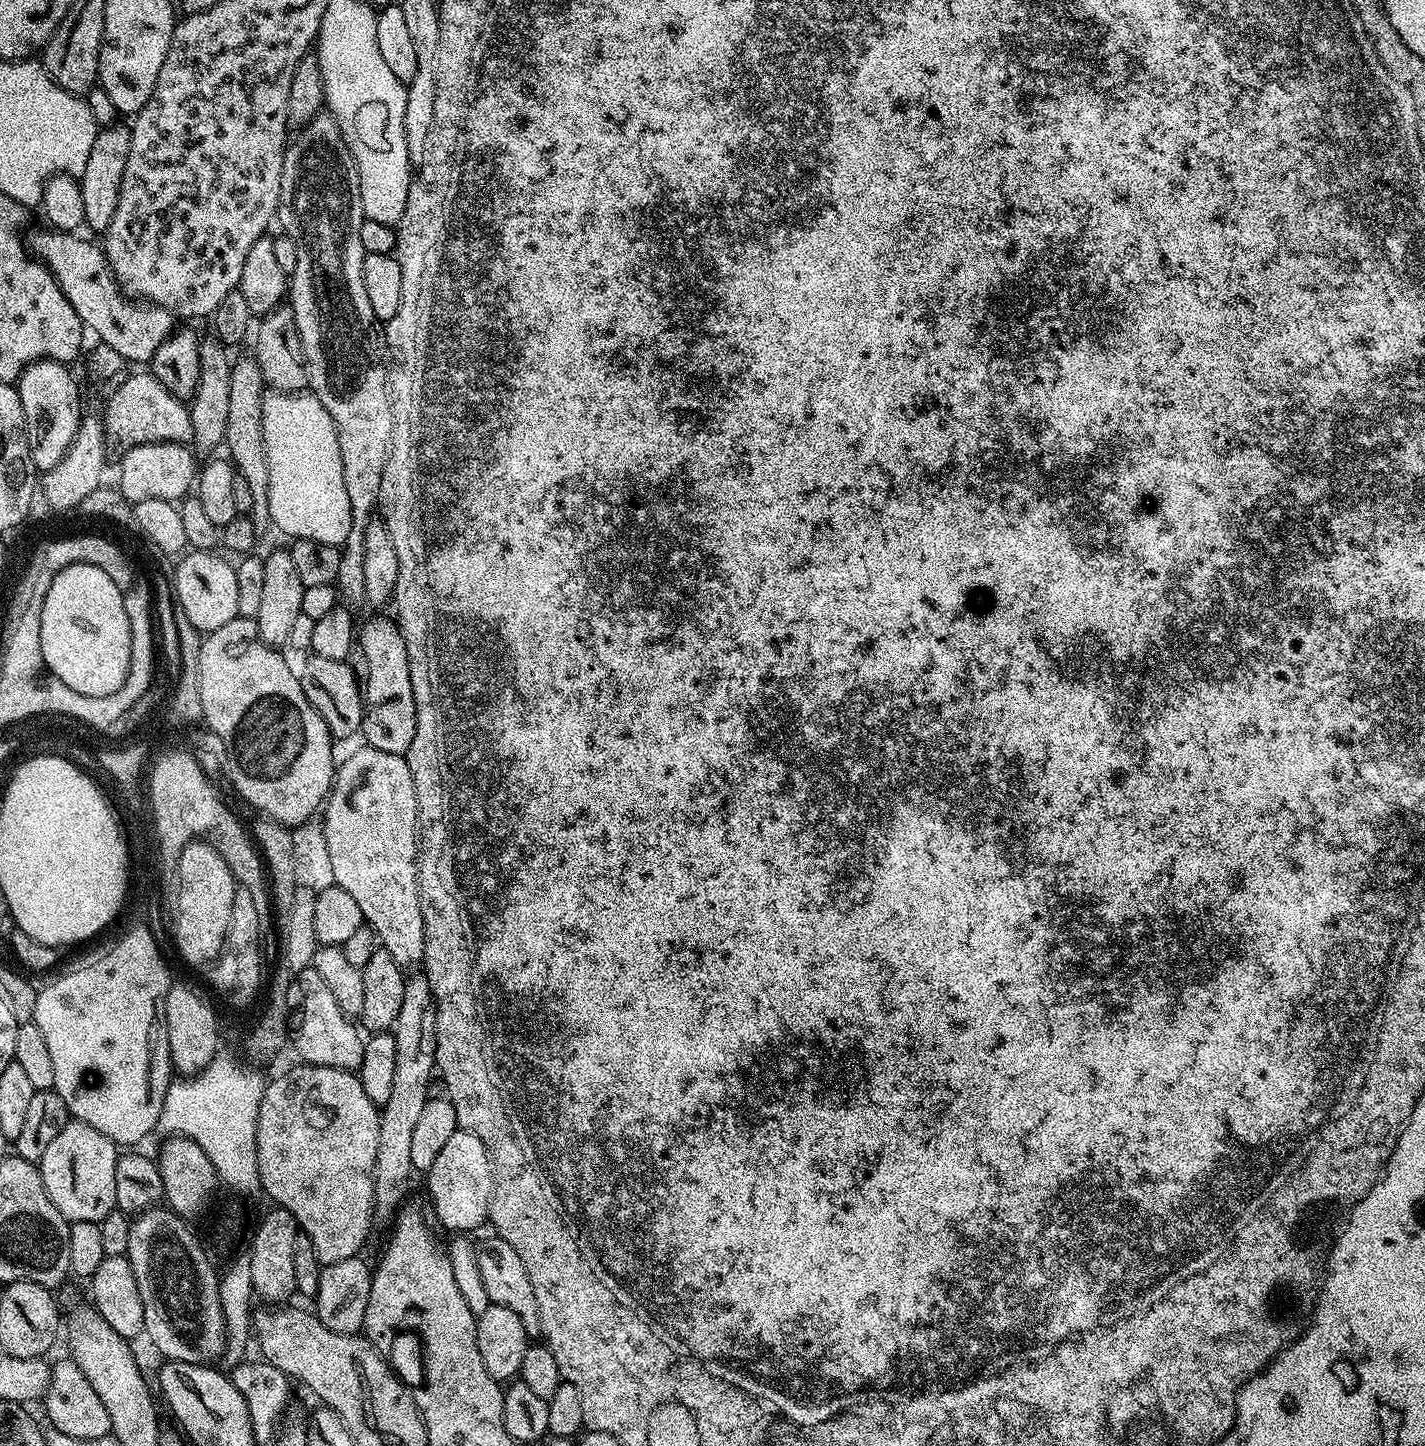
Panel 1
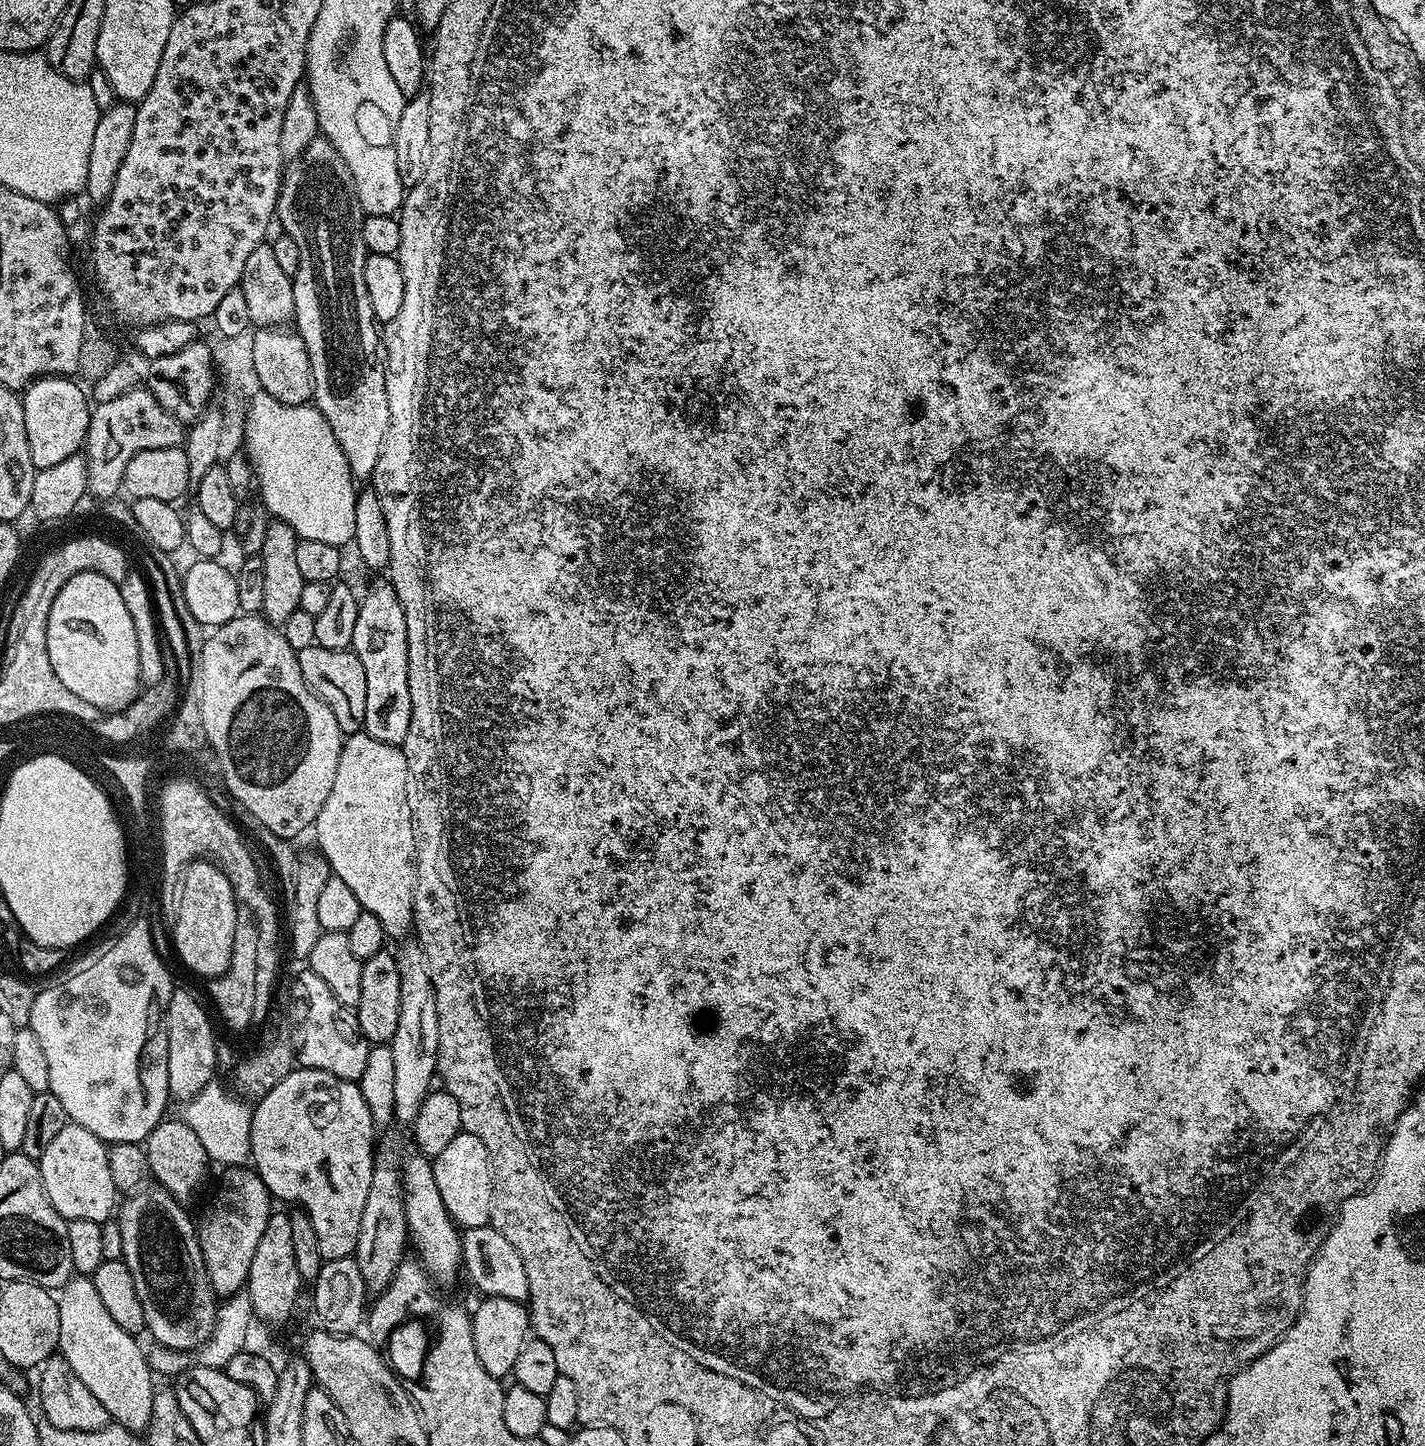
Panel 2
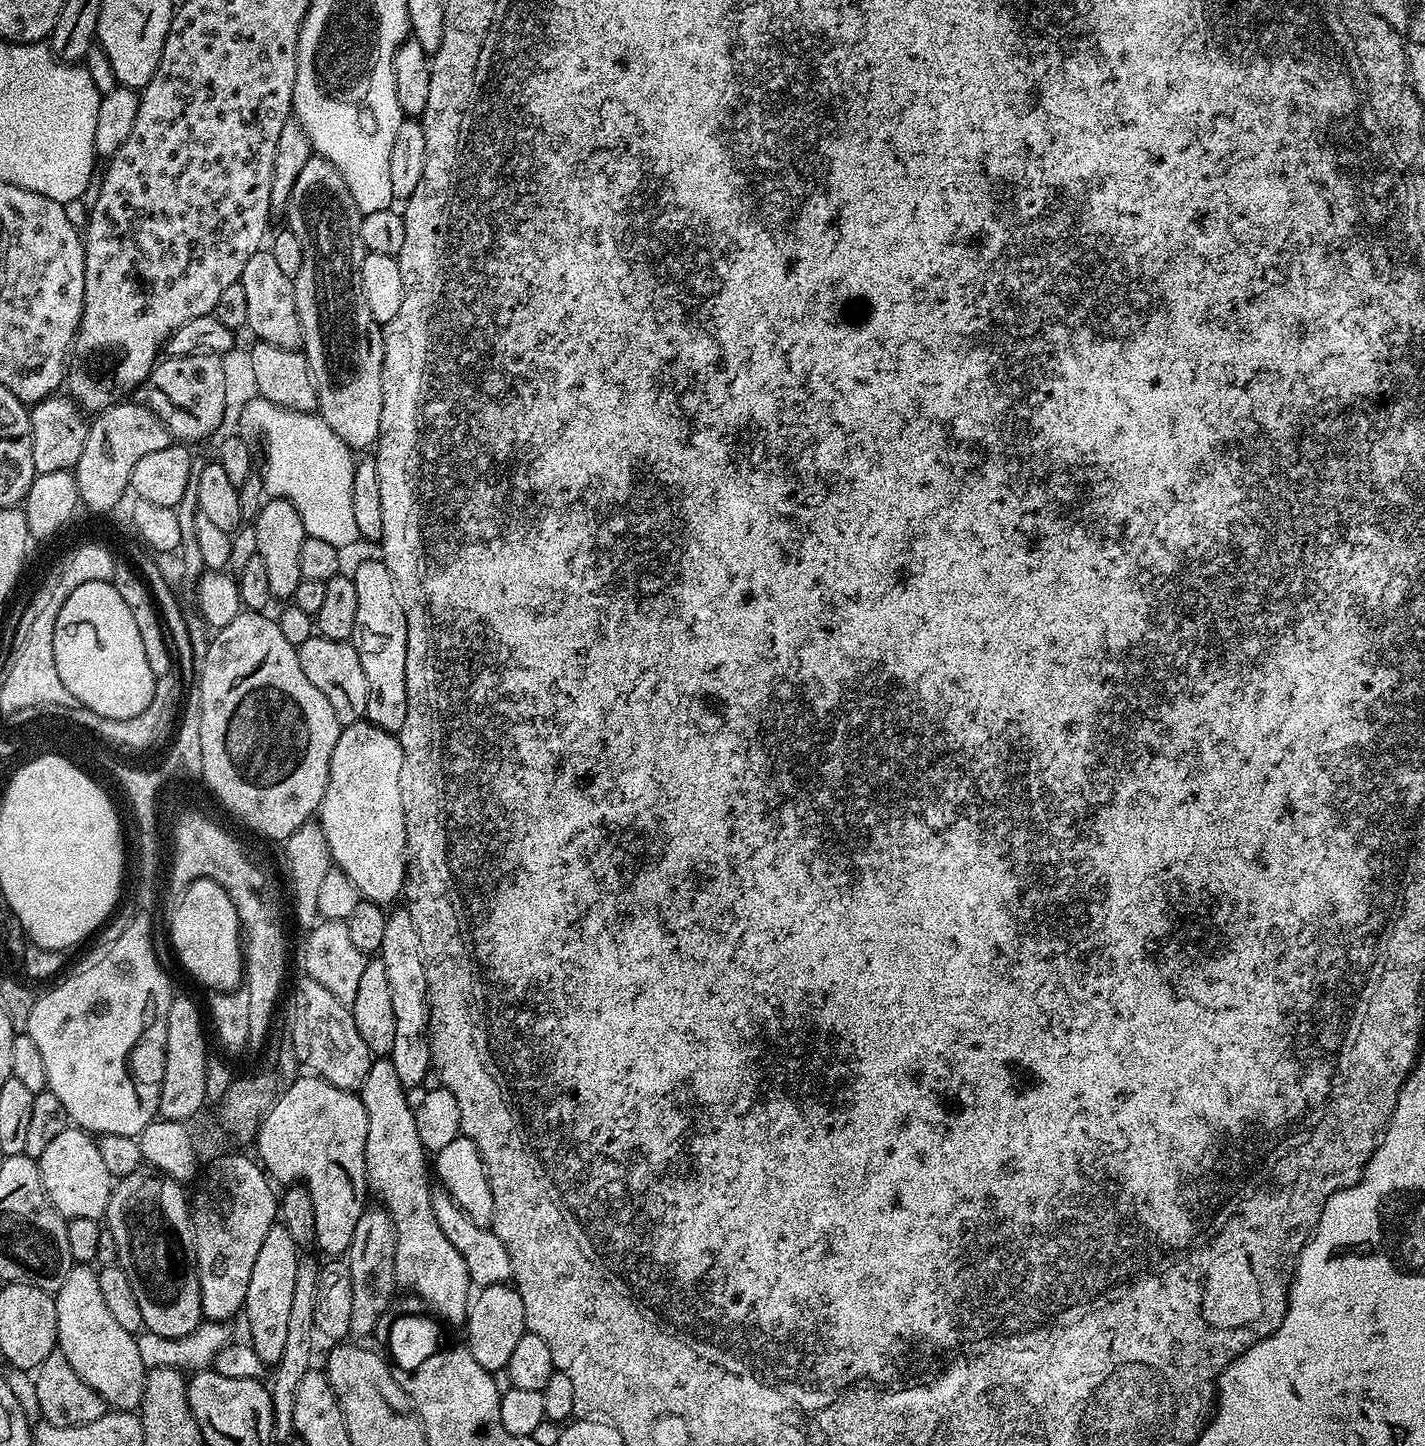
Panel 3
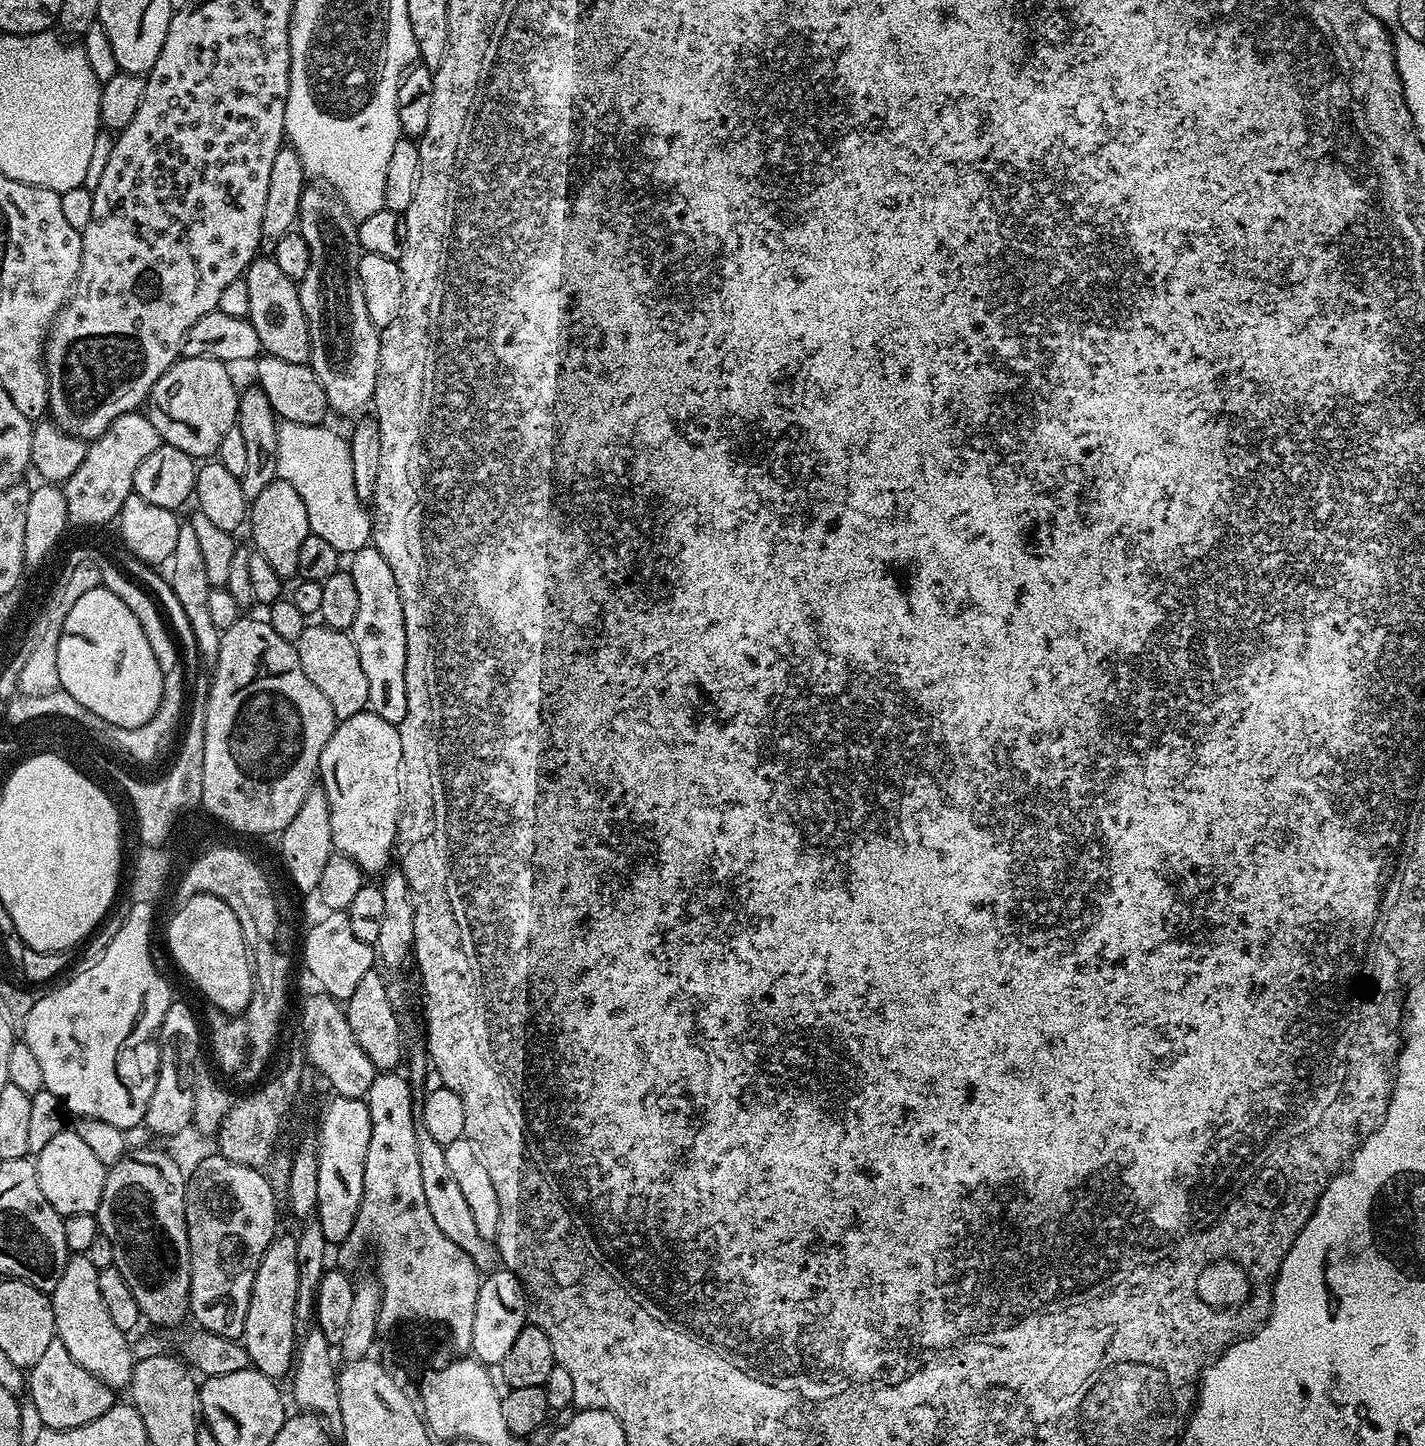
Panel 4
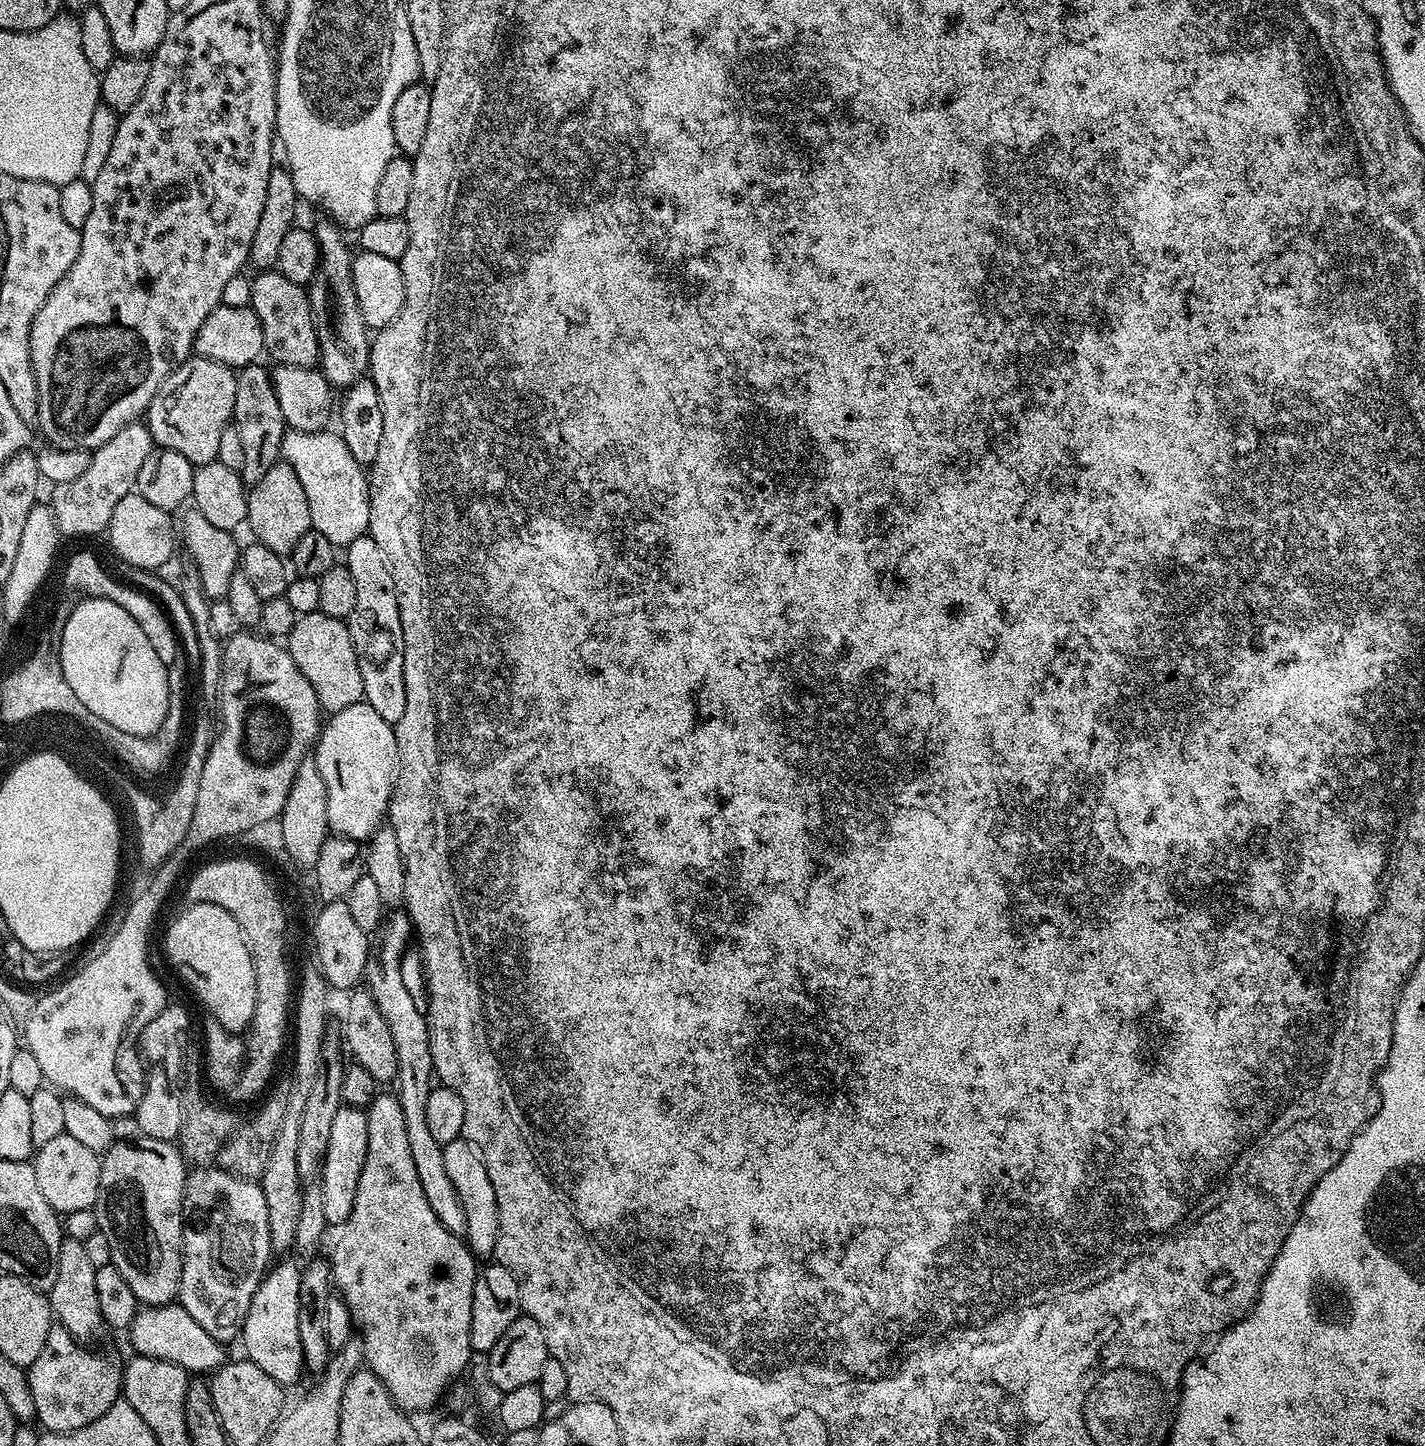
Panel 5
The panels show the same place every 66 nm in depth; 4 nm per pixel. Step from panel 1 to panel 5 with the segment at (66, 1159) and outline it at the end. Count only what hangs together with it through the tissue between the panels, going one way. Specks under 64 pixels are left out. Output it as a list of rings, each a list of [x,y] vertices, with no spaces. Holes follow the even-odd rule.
[[[63,1135],[39,1145],[34,1156],[34,1167],[38,1174],[38,1187],[57,1214],[95,1208],[100,1177],[100,1156],[97,1152]]]

